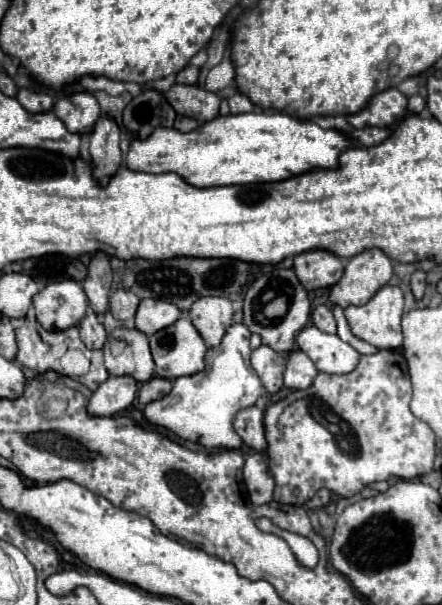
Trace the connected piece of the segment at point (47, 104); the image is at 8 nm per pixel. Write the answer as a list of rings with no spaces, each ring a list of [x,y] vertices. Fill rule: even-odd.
[[[19,89],[17,101],[25,111],[39,113],[39,111],[51,111],[53,109],[53,99],[47,93],[35,93],[29,89]]]

